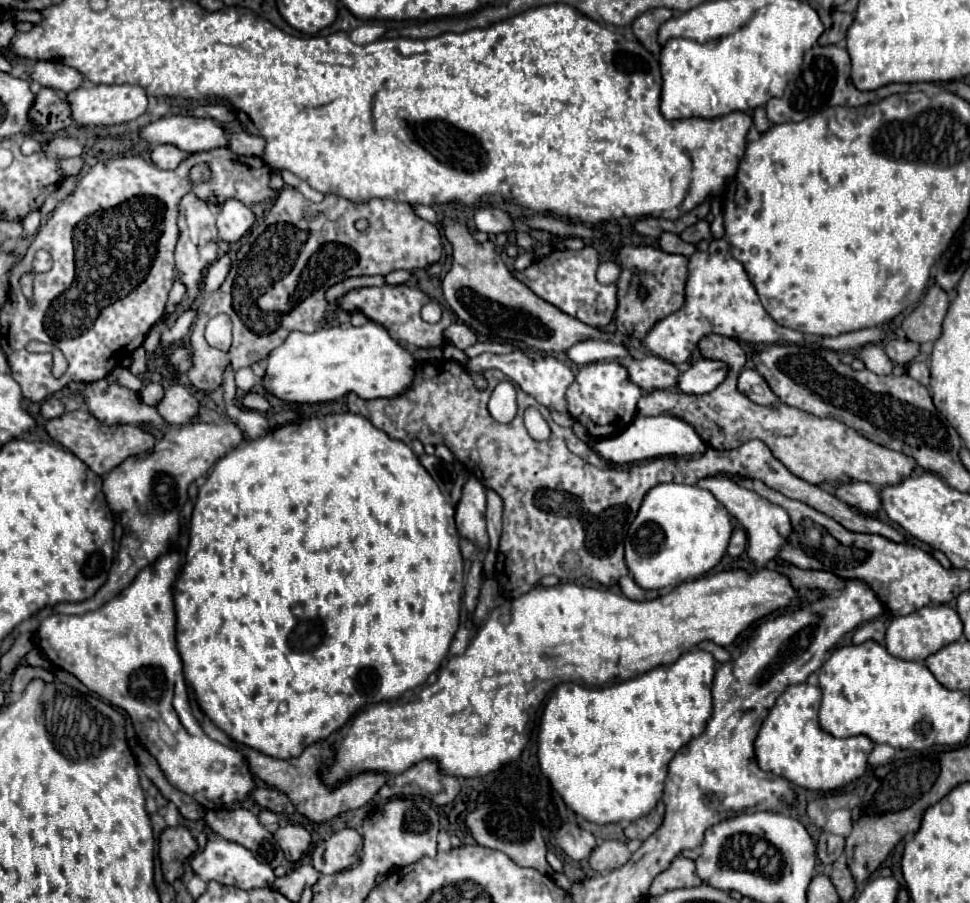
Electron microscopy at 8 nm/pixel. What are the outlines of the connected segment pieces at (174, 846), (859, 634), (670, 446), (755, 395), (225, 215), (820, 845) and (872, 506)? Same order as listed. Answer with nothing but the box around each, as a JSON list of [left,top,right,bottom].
[[159,827,197,883],[853,619,887,643],[593,415,705,465],[739,369,779,405],[217,201,255,243],[817,831,845,863],[837,481,881,515]]

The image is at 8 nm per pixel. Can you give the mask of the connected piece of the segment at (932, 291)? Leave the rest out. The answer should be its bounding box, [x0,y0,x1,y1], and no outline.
[903,283,949,345]

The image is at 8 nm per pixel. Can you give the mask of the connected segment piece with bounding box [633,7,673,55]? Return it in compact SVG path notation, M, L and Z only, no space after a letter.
M659 7L659 9L651 9L641 13L635 21L633 21L633 33L635 37L645 45L645 49L649 49L653 55L659 55L659 43L657 43L657 29L671 19L673 11Z

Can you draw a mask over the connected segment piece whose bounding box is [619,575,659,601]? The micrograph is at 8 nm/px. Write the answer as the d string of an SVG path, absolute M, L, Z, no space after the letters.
M627 575L627 577L621 577L619 587L621 587L621 591L623 591L625 597L635 599L635 601L647 601L647 599L655 599L655 597L659 595L659 591L647 591L647 589L641 589L641 587L633 581L633 577L629 577L629 575Z

